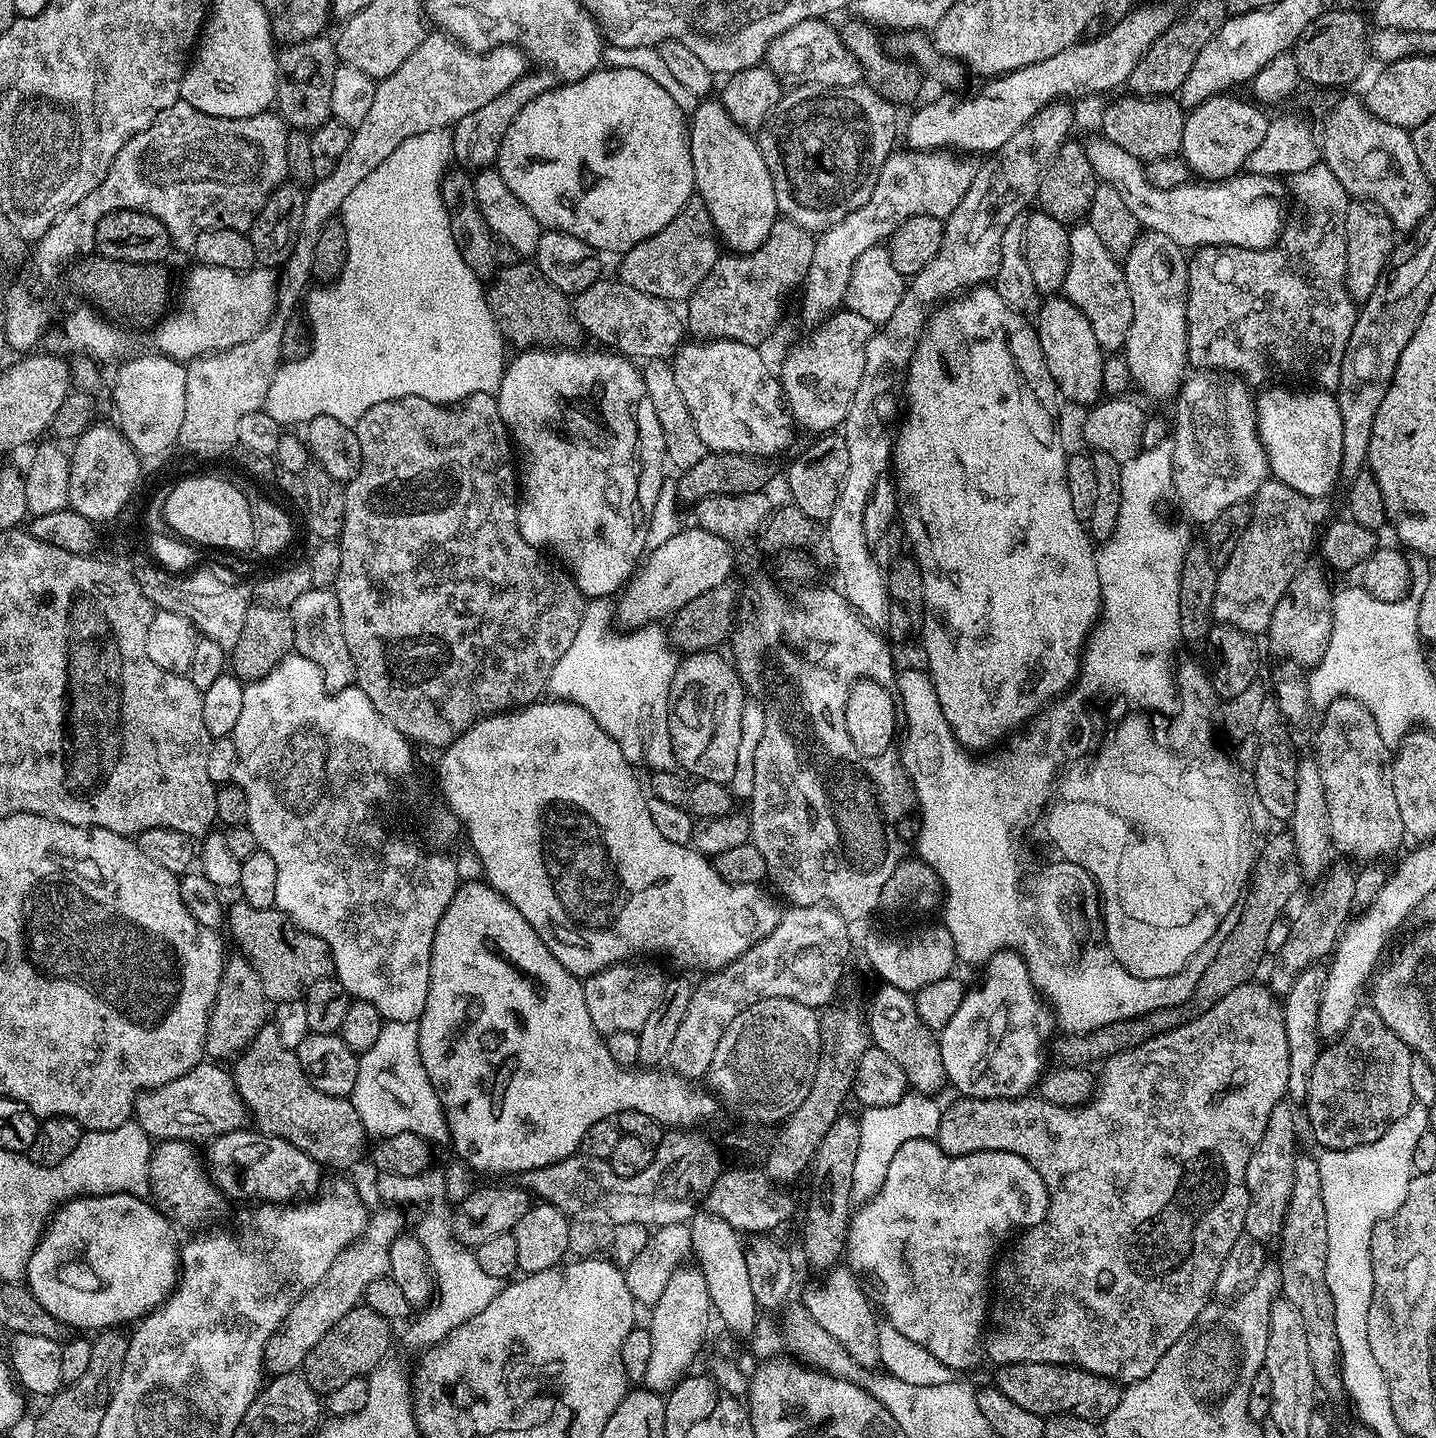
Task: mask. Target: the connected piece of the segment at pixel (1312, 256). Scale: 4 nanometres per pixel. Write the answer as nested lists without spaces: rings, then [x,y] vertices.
[[[1321,162],[1310,166],[1308,170],[1294,173],[1290,177],[1290,196],[1300,203],[1304,211],[1304,220],[1308,225],[1297,236],[1285,235],[1282,240],[1284,252],[1277,250],[1253,250],[1251,248],[1234,248],[1231,246],[1205,246],[1195,253],[1188,261],[1188,363],[1196,370],[1227,372],[1251,382],[1263,385],[1268,376],[1268,368],[1272,372],[1293,372],[1296,376],[1305,376],[1313,380],[1313,385],[1324,390],[1334,390],[1340,384],[1340,367],[1344,361],[1344,351],[1348,348],[1350,334],[1354,330],[1354,322],[1358,311],[1357,301],[1346,290],[1346,210],[1350,197],[1342,182],[1334,178],[1327,164]]]

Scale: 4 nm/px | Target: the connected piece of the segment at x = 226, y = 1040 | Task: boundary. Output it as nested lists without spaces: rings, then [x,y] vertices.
[[[229,955],[224,961],[222,982],[218,984],[216,1002],[206,1030],[205,1057],[212,1062],[231,1061],[247,1051],[258,1030],[262,1030],[269,1020],[270,1001],[266,998],[266,990],[262,990],[262,978],[258,978],[258,970],[254,970],[254,966],[250,966],[243,956]]]

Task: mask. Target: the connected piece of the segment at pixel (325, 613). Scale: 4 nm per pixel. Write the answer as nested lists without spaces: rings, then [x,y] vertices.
[[[311,588],[298,597],[290,609],[294,622],[295,655],[306,658],[322,670],[322,682],[327,692],[341,692],[356,683],[354,658],[350,658],[350,646],[346,646],[346,634],[342,630],[342,610],[332,588]]]

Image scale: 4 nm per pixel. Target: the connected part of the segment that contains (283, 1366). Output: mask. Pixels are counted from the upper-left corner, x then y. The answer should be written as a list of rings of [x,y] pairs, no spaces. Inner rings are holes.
[[[380,1206],[368,1217],[368,1224],[364,1231],[348,1247],[343,1248],[334,1258],[330,1270],[315,1284],[307,1289],[308,1292],[282,1319],[273,1327],[272,1337],[266,1345],[266,1368],[272,1376],[281,1376],[287,1372],[303,1369],[306,1354],[318,1346],[322,1334],[338,1322],[350,1310],[357,1307],[364,1299],[366,1286],[374,1282],[374,1278],[388,1275],[390,1262],[390,1248],[399,1239],[404,1228],[404,1216],[396,1206]],[[281,1323],[281,1324],[280,1324]]]

